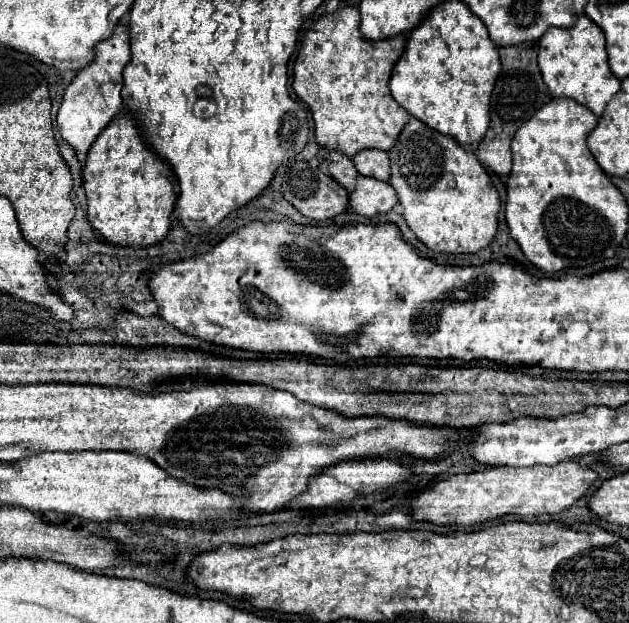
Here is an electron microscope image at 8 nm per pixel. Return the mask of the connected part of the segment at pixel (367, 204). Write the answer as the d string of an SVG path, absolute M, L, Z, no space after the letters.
M362 177L356 179L356 189L350 193L350 207L364 217L374 217L378 213L390 211L398 203L396 191L390 183Z

